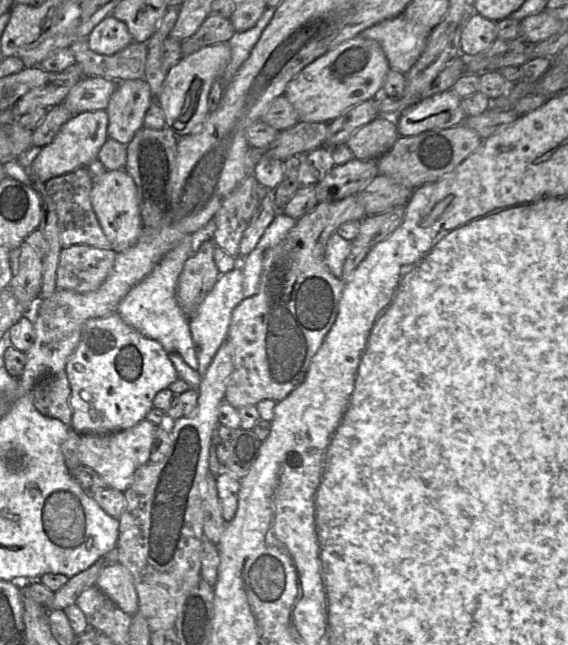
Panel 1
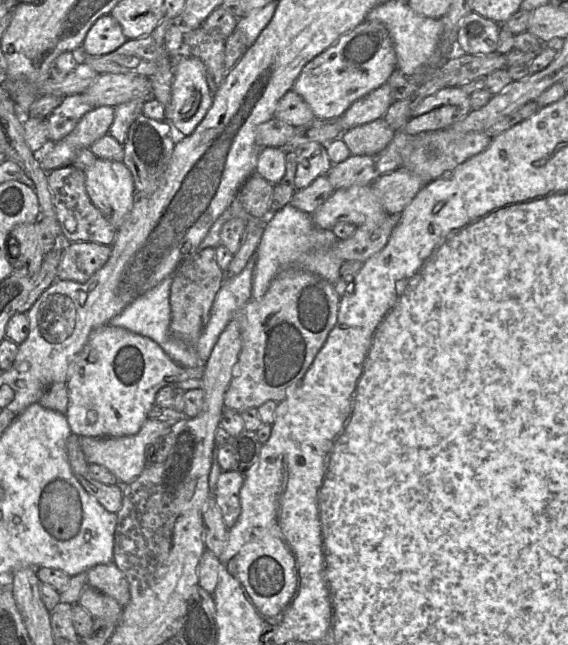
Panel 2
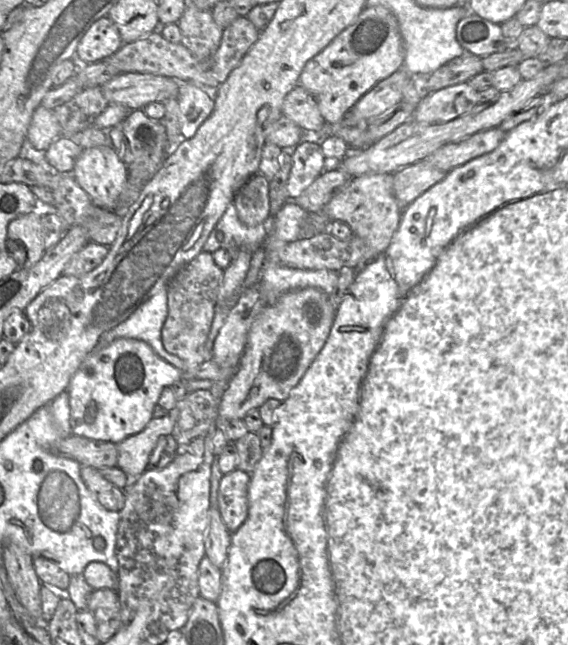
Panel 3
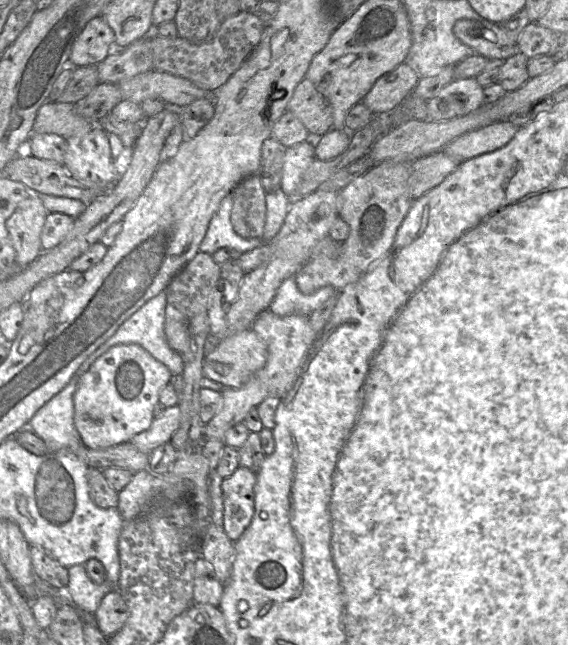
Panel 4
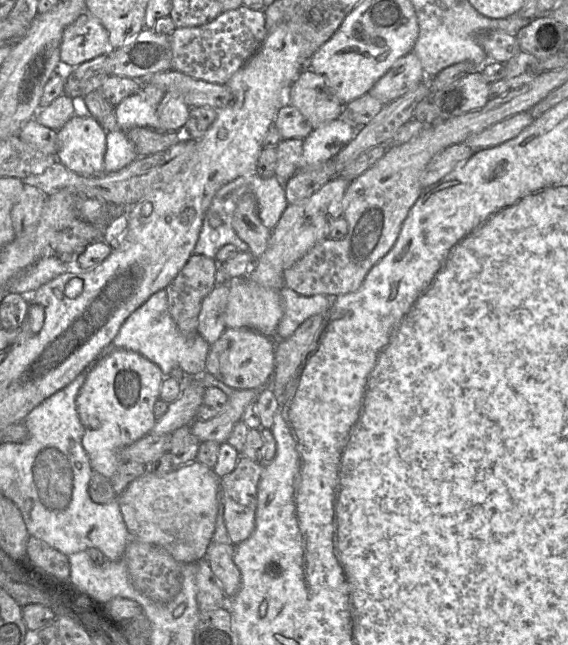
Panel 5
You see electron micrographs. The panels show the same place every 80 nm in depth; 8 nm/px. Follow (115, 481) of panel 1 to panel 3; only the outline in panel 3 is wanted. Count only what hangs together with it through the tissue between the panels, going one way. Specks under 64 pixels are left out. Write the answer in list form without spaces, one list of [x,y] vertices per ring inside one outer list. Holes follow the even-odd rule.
[[[177,408],[161,418],[152,418],[139,433],[129,436],[117,445],[117,467],[131,480],[143,474],[148,467],[150,455],[160,437],[172,435],[176,429]]]

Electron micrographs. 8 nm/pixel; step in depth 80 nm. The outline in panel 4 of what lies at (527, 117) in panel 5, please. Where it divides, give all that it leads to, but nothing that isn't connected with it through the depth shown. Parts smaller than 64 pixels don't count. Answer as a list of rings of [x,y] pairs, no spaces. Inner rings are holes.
[[[510,120],[497,121],[461,135],[442,150],[463,162],[502,148],[513,139],[518,129]]]

